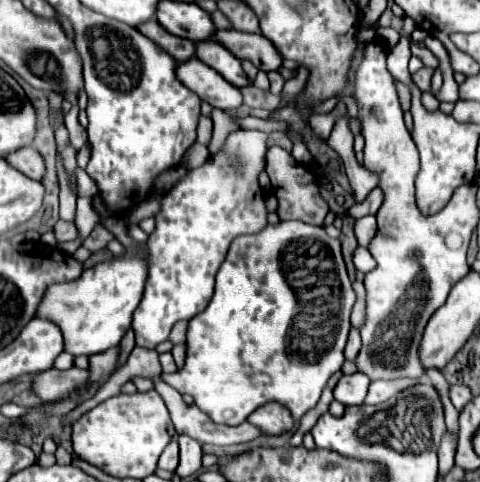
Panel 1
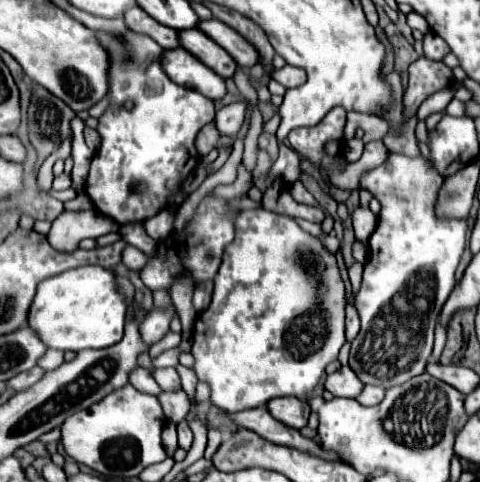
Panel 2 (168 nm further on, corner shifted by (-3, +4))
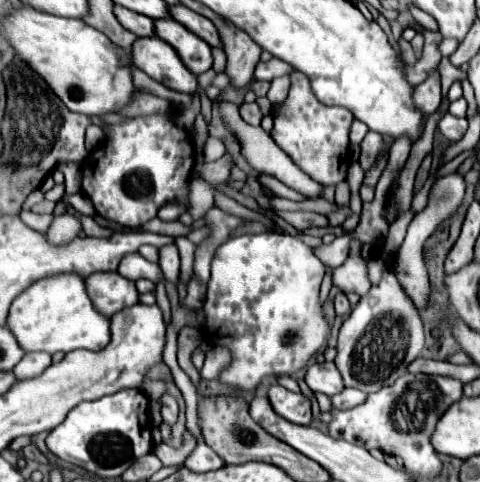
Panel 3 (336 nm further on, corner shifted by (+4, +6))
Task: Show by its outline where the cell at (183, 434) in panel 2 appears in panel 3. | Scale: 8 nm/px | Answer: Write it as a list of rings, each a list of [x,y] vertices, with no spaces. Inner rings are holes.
[[[166,393],[166,395],[160,397],[160,401],[162,401],[162,419],[166,423],[174,425],[176,419],[178,419],[178,403],[176,403],[176,399]]]

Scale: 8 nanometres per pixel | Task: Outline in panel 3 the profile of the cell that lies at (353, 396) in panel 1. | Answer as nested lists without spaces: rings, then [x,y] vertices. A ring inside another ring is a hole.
[[[324,361],[324,363],[320,363],[320,365],[318,365],[318,363],[310,365],[310,367],[306,369],[304,381],[306,381],[306,385],[308,385],[314,393],[324,393],[324,395],[328,395],[328,397],[332,397],[332,395],[336,395],[336,393],[340,393],[340,391],[344,389],[342,377],[340,377],[336,365],[334,365],[334,363],[328,363],[328,361]]]

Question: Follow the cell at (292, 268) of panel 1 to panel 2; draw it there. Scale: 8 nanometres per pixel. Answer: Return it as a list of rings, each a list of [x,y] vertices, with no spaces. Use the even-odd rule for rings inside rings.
[[[253,209],[253,211],[241,211],[237,221],[235,221],[235,239],[233,243],[229,243],[229,247],[223,253],[223,263],[215,275],[215,289],[213,289],[213,299],[209,305],[209,311],[201,313],[197,323],[195,323],[195,331],[193,331],[193,347],[191,347],[191,355],[195,357],[195,365],[193,371],[197,375],[199,381],[207,383],[211,389],[211,403],[227,413],[235,413],[235,411],[245,411],[245,409],[253,409],[253,407],[261,407],[265,405],[269,399],[275,397],[297,397],[297,399],[307,399],[313,389],[319,385],[325,367],[333,361],[337,361],[337,355],[343,347],[343,331],[345,331],[345,285],[337,267],[337,259],[331,251],[327,251],[327,247],[323,245],[323,241],[319,237],[313,237],[311,233],[303,231],[295,219],[287,217],[287,215],[275,215],[267,209]]]

